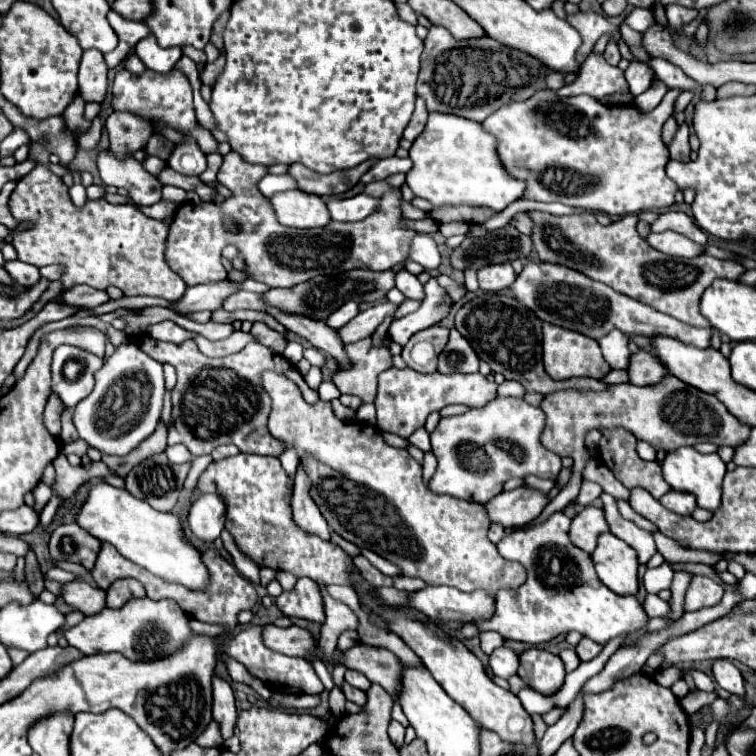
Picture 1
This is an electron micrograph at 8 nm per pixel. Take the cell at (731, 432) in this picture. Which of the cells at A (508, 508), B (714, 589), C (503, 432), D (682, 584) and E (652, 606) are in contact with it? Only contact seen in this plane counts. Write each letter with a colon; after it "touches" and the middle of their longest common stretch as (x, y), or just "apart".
A: touches (538, 514)
B: apart
C: touches (541, 435)
D: apart
E: apart

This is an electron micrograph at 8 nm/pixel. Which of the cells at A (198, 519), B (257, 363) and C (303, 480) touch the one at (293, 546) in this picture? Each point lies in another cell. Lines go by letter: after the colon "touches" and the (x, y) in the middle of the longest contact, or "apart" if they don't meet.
A: touches (223, 502)
B: touches (260, 454)
C: touches (298, 523)

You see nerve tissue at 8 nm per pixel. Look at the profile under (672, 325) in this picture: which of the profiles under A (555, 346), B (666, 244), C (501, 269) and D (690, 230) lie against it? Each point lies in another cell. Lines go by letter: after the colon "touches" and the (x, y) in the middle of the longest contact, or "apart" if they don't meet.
A: touches (571, 330)
B: apart
C: touches (512, 282)
D: apart

